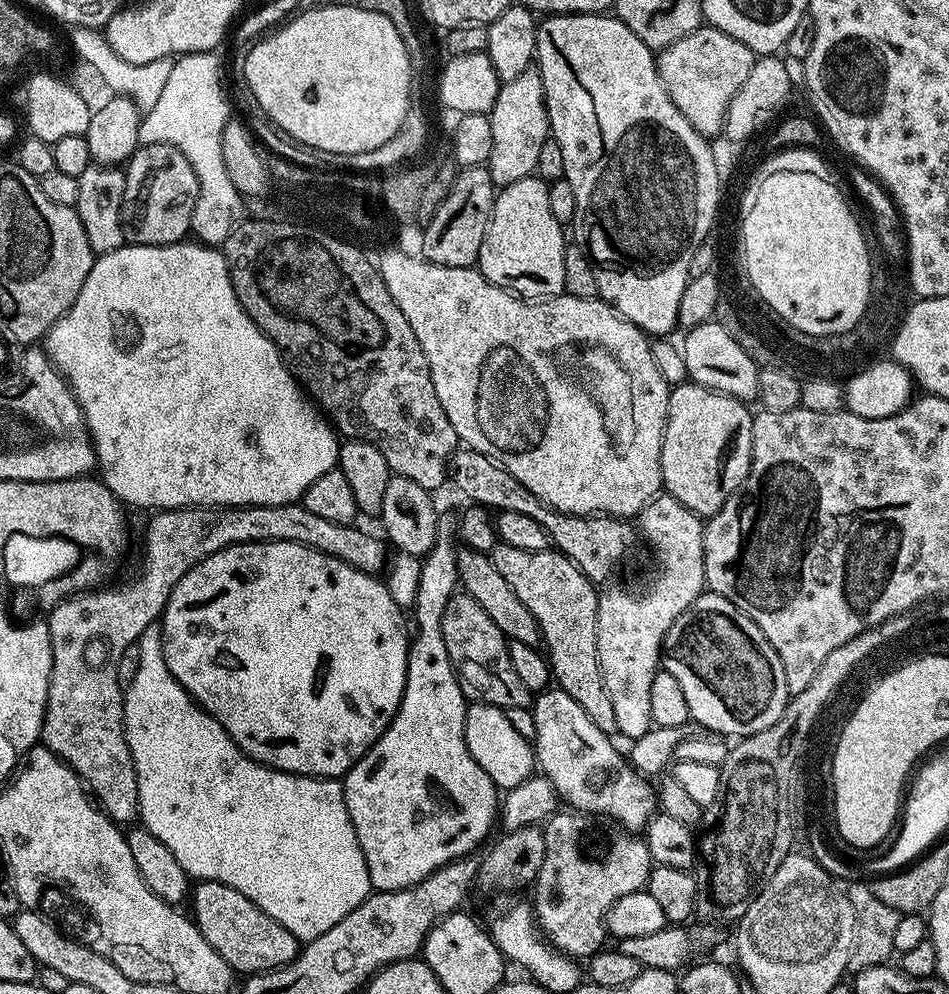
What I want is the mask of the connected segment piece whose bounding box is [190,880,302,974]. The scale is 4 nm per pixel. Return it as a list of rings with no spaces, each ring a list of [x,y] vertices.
[[[201,880],[191,889],[190,904],[191,900],[190,916],[196,929],[200,931],[202,938],[206,938],[206,942],[210,942],[210,946],[214,946],[214,950],[218,950],[218,954],[222,954],[222,958],[226,958],[233,973],[268,972],[272,968],[277,968],[279,964],[284,964],[287,960],[292,959],[302,947],[301,941],[297,940],[294,934],[290,934],[290,930],[286,930],[286,926],[282,926],[274,918],[270,918],[270,914],[266,914],[257,904],[250,902],[250,898],[246,898],[246,894],[234,890],[234,886],[226,886],[217,880]]]

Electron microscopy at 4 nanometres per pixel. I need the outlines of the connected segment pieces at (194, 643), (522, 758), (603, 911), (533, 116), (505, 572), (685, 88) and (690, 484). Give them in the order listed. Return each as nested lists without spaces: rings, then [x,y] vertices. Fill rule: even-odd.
[[[263,540],[257,544],[231,544],[229,548],[218,550],[214,554],[207,556],[202,563],[196,564],[174,586],[174,590],[164,607],[162,617],[164,657],[166,658],[166,666],[170,670],[170,674],[174,674],[174,678],[187,690],[189,696],[223,726],[226,734],[230,734],[232,741],[252,760],[256,760],[259,764],[267,764],[268,767],[276,768],[280,772],[293,772],[296,776],[343,778],[347,776],[348,771],[378,742],[378,738],[388,729],[390,722],[395,718],[396,712],[400,708],[400,699],[404,696],[404,683],[406,682],[406,674],[408,673],[408,650],[410,647],[410,636],[409,633],[404,633],[404,628],[400,625],[400,616],[402,616],[402,609],[396,605],[394,598],[390,598],[387,583],[383,579],[377,578],[375,575],[367,572],[360,572],[357,568],[351,568],[349,564],[339,560],[337,556],[327,556],[325,552],[307,548],[305,544],[282,542],[281,540]]]
[[[469,703],[464,714],[464,737],[474,762],[478,762],[478,766],[482,766],[486,774],[490,774],[497,789],[507,790],[518,786],[537,771],[533,745],[522,738],[518,730],[514,730],[507,711],[503,708],[495,708],[493,704]]]
[[[557,811],[548,817],[543,830],[546,858],[534,885],[534,915],[537,925],[548,943],[564,955],[587,958],[605,947],[606,921],[610,906],[614,906],[618,898],[641,891],[647,885],[648,875],[654,867],[652,855],[648,852],[647,843],[639,835],[629,832],[607,816],[594,816],[590,812]]]
[[[533,66],[518,74],[518,78],[503,81],[498,90],[498,98],[491,112],[487,113],[487,118],[494,137],[494,146],[490,146],[490,158],[486,167],[492,174],[493,185],[503,186],[518,182],[518,178],[533,175],[538,153],[542,151],[542,142],[550,138],[540,69]]]
[[[500,542],[492,549],[490,559],[498,574],[510,582],[514,594],[522,598],[526,610],[534,614],[555,683],[563,692],[570,694],[582,710],[586,710],[590,722],[594,722],[598,730],[615,733],[614,705],[610,703],[604,675],[600,673],[596,645],[596,615],[600,601],[597,585],[578,570],[573,560],[558,550],[548,551],[531,552]]]
[[[701,26],[686,34],[686,38],[678,38],[678,42],[663,49],[659,53],[656,69],[660,71],[660,80],[666,86],[674,106],[678,106],[682,114],[686,114],[690,126],[694,126],[694,130],[698,130],[701,136],[713,138],[712,136],[721,135],[730,102],[742,82],[746,82],[757,58],[755,52],[738,42],[738,38],[730,38],[730,34],[711,26]]]
[[[685,382],[677,384],[668,393],[668,419],[664,421],[664,437],[660,451],[660,478],[667,495],[678,498],[694,515],[711,518],[729,495],[743,488],[744,480],[752,465],[752,418],[749,405],[735,400],[713,388]]]

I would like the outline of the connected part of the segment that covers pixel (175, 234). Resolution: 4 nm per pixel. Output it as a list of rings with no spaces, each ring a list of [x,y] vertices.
[[[145,144],[132,153],[124,177],[126,190],[120,217],[125,241],[155,248],[181,243],[189,235],[200,189],[186,154],[169,144]]]

